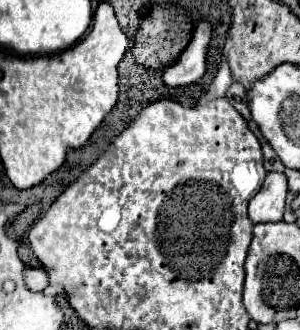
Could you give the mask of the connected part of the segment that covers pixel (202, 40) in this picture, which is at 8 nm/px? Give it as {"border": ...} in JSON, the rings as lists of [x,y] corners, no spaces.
{"border":[[[205,21],[197,23],[189,47],[181,53],[181,57],[175,65],[167,67],[167,71],[163,73],[163,81],[169,87],[183,87],[183,85],[191,85],[197,79],[201,79],[205,73],[205,67],[207,67],[205,57],[207,57],[209,41],[211,41],[209,23],[205,23]]]}

